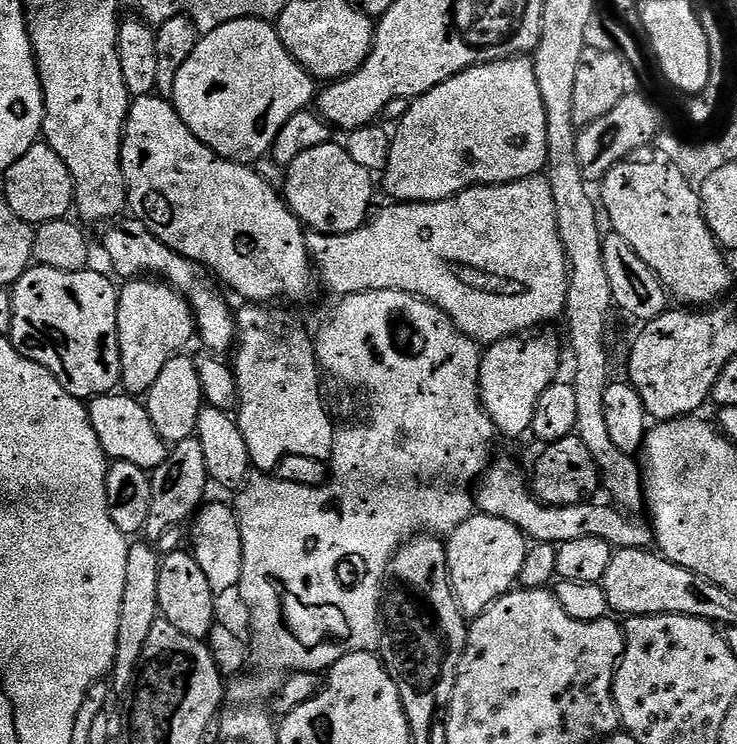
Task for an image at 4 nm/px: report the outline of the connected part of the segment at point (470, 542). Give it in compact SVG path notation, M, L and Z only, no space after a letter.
M473 514L450 533L446 540L450 582L465 617L483 614L496 600L517 587L522 562L530 544L518 526L501 516Z

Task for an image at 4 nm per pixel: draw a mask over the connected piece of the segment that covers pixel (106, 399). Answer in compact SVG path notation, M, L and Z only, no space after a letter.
M132 394L96 396L87 405L88 417L94 426L94 434L98 434L98 442L109 461L134 462L134 466L151 470L166 462L170 445L161 438L160 431L152 425L147 407L136 400L139 399Z

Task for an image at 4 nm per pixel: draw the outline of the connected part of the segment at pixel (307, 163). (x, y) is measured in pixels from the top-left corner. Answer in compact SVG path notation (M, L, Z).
M338 144L314 146L314 150L298 154L298 158L287 165L282 185L282 195L300 223L326 236L358 230L369 219L368 207L372 204L373 173L358 166L358 162L350 158L347 147L340 145L339 148Z

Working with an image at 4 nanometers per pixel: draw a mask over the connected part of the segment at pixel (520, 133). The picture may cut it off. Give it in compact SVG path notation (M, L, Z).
M521 54L508 57L504 60L488 61L485 64L477 64L458 75L452 76L444 83L440 83L434 90L428 91L425 95L419 96L411 101L407 113L397 123L394 130L390 158L385 171L384 182L389 194L398 202L403 203L432 203L442 201L448 197L456 196L468 188L477 184L507 184L510 181L521 180L523 177L541 173L547 165L548 155L546 154L546 112L542 103L542 94L539 93L537 78L534 75L534 66L529 55Z

